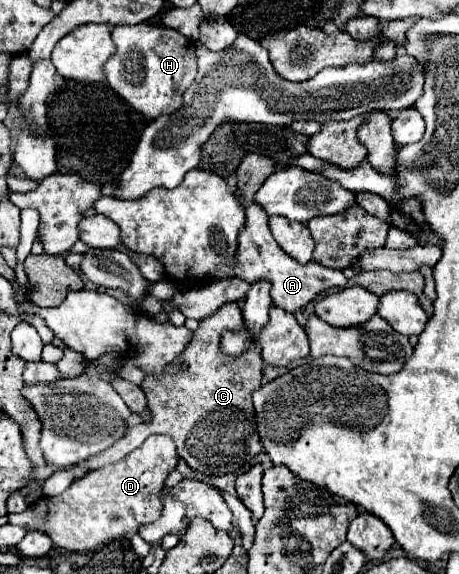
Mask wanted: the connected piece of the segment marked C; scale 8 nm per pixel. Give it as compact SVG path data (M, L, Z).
M228 303L228 307L220 307L216 315L202 319L198 329L192 331L192 339L188 347L184 347L180 363L166 367L164 375L146 375L144 383L140 385L148 401L148 409L152 411L152 423L128 427L122 439L108 447L108 451L88 459L84 465L88 469L100 469L108 463L116 463L154 433L170 435L176 443L178 455L194 471L204 475L234 473L254 455L258 455L262 451L262 443L256 431L252 391L262 385L264 363L260 355L260 343L252 341L252 347L238 357L224 355L220 351L220 335L224 335L224 331L240 329L244 329L240 303Z

